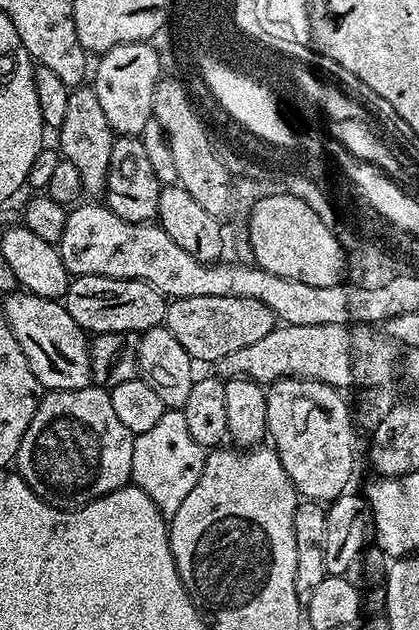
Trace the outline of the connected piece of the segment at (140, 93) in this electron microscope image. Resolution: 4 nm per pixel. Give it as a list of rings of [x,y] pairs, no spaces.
[[[126,42],[114,46],[99,57],[100,65],[94,68],[94,87],[98,94],[98,106],[106,113],[106,122],[110,122],[113,133],[122,136],[140,136],[147,124],[153,120],[152,107],[154,106],[154,90],[162,78],[161,53],[149,52],[142,47],[142,42]]]

